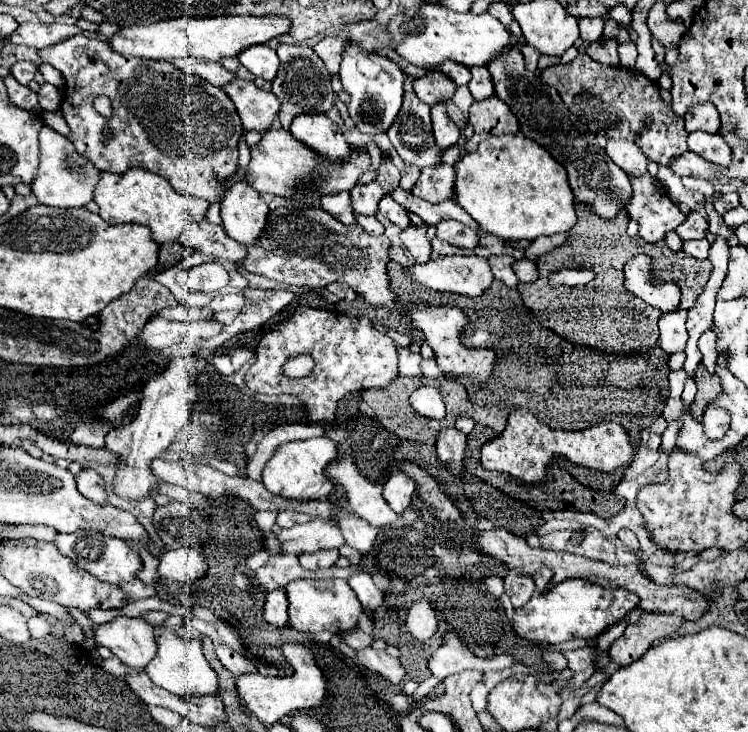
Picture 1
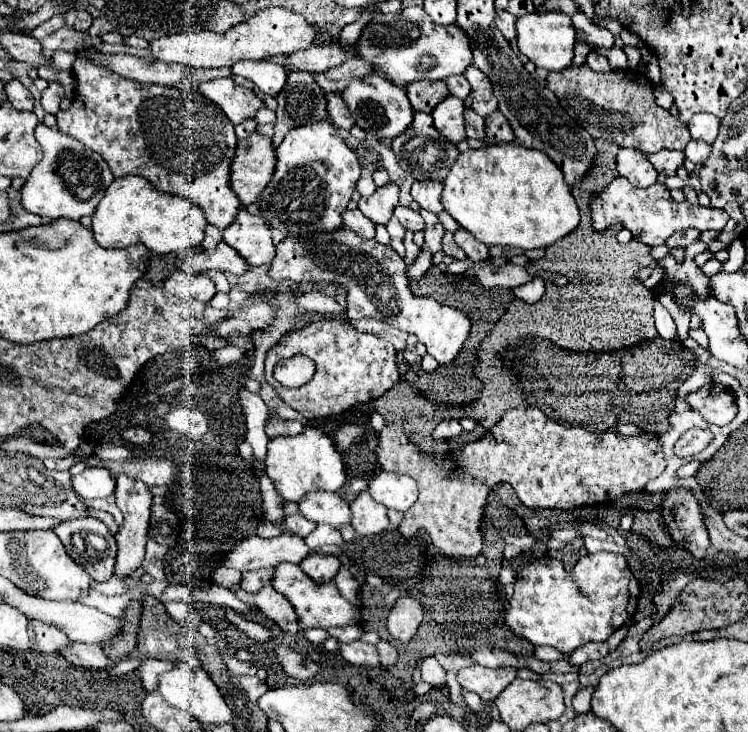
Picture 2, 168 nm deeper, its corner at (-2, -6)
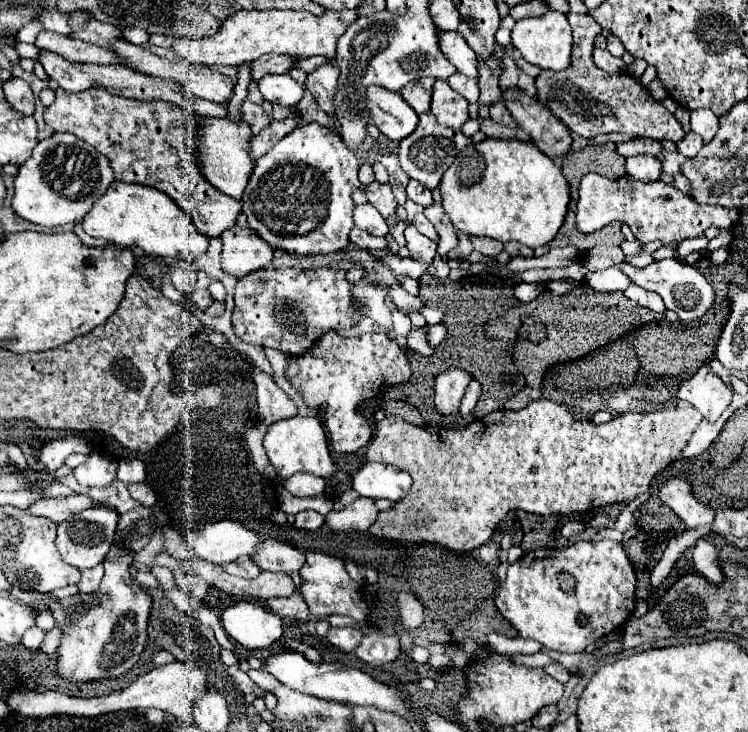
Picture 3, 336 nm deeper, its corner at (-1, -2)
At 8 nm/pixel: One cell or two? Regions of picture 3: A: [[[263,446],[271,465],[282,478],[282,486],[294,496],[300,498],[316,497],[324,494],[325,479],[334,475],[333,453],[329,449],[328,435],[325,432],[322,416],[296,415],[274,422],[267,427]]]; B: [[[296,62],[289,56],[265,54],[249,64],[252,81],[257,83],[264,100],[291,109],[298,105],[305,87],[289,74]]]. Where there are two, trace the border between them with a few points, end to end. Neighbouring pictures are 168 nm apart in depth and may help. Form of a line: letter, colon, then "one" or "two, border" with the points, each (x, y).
A: two, border (282, 479), (297, 472), (313, 473), (324, 479)
B: two, border (288, 73), (268, 73), (256, 82)

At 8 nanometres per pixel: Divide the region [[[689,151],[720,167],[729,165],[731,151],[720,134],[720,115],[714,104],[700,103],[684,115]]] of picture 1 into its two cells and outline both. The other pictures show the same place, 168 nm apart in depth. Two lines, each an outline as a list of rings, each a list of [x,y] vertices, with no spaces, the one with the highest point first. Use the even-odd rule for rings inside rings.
[[[700,103],[691,107],[684,115],[684,126],[687,133],[695,131],[720,133],[720,115],[714,104]]]
[[[702,131],[688,133],[687,144],[689,151],[720,167],[726,167],[732,159],[730,148],[720,133],[709,134]]]

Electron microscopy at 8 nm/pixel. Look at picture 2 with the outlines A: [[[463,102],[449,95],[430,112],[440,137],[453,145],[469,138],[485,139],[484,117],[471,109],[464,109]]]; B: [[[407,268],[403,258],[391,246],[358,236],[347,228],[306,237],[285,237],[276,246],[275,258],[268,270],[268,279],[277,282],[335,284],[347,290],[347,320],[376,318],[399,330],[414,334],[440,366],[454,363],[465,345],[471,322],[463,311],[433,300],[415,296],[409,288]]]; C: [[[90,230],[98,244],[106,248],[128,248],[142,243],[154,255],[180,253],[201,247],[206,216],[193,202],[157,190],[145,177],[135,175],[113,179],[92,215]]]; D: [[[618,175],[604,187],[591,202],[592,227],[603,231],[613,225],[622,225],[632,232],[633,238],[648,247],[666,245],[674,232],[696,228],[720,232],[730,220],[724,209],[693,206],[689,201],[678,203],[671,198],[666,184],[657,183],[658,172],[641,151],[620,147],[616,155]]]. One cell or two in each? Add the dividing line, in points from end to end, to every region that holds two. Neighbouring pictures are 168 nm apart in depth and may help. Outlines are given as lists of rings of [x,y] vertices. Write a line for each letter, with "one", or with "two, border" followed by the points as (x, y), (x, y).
A: two, border (464, 109), (462, 116), (467, 138)
B: one
C: one
D: two, border (618, 175), (622, 175), (632, 185), (639, 187), (646, 187), (656, 183)

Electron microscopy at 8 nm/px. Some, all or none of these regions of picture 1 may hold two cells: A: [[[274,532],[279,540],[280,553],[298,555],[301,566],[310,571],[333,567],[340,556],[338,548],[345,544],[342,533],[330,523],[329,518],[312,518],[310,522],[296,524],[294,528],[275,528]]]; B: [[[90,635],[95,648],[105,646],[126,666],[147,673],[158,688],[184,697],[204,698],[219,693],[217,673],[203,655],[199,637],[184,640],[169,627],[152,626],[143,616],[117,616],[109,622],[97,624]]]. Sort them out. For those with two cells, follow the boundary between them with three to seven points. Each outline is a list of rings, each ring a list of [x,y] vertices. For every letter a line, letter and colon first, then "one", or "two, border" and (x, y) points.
A: two, border (337, 549), (323, 548), (298, 555)
B: two, border (156, 627), (156, 653), (146, 664), (145, 671)

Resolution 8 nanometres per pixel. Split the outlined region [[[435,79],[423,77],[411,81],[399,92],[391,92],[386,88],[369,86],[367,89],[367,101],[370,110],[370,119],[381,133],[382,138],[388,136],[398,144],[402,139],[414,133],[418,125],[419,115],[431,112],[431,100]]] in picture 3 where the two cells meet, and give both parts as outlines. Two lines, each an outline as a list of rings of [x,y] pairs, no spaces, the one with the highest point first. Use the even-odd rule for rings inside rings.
[[[431,77],[411,81],[399,91],[400,96],[419,115],[431,112],[434,81],[435,79]]]
[[[369,86],[367,101],[371,122],[377,126],[382,138],[388,136],[390,140],[395,140],[394,144],[397,145],[414,133],[419,114],[403,101],[399,92]]]

